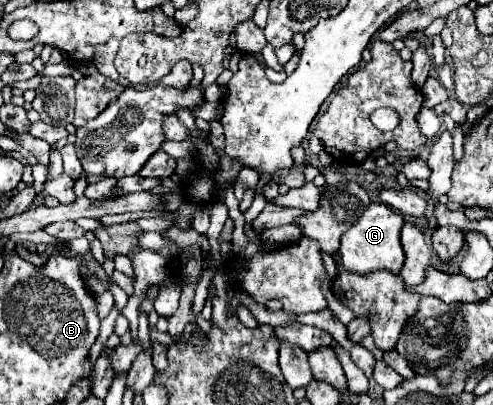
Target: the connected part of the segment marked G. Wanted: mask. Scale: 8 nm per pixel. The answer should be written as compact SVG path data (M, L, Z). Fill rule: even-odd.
M372 203L364 215L340 237L340 259L344 263L344 269L352 271L352 273L374 273L380 269L392 271L392 273L400 273L400 265L404 265L404 249L400 245L400 229L404 227L404 217L396 211L392 211L390 207L386 207L384 203Z

